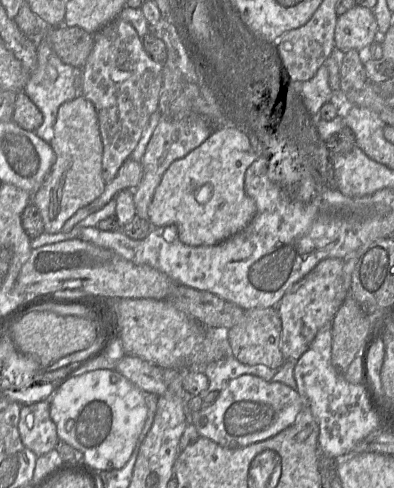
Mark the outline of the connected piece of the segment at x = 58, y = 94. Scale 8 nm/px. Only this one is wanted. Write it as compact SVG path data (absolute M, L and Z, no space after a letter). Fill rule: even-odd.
M44 25L39 33L35 34L31 39L36 45L38 64L36 70L31 74L26 86L23 88L23 92L39 108L43 115L43 123L34 133L48 144L51 142L54 136L54 124L59 107L63 103L71 101L77 96L81 95L82 85L82 70L64 63L46 41L47 31L52 28L54 27Z

